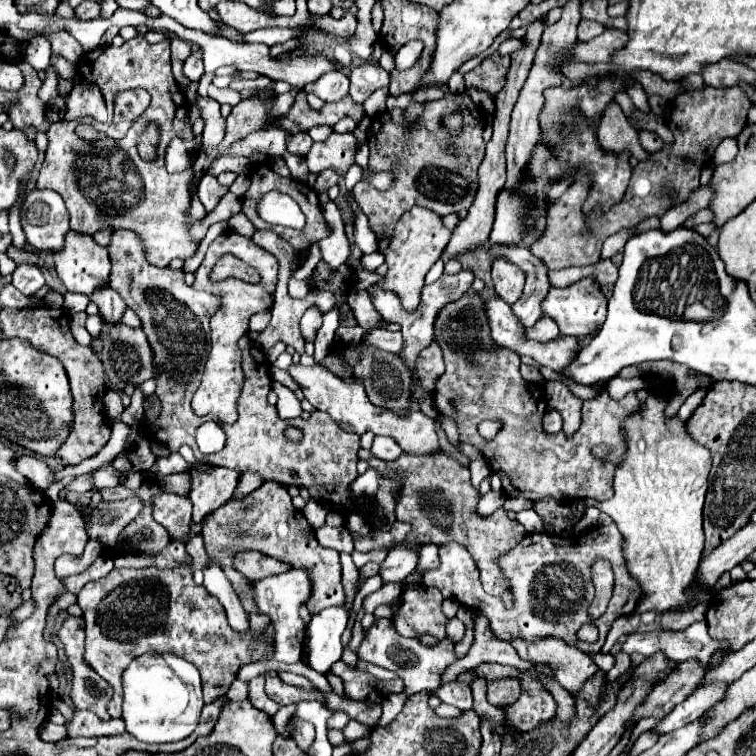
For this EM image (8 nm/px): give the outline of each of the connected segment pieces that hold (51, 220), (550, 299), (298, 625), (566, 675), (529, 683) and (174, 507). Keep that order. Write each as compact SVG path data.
M32 189L20 213L26 241L38 251L58 251L68 233L68 211L56 191Z
M590 275L590 277L584 277L564 289L550 289L548 297L542 303L542 309L544 309L544 315L552 317L558 323L562 335L586 337L586 335L598 333L600 325L604 325L604 317L608 315L606 305L608 305L608 301L600 289L596 277Z
M292 569L280 575L264 577L256 583L252 583L256 607L260 613L268 615L275 628L275 653L276 661L284 663L296 663L304 659L304 637L306 637L306 623L298 615L298 607L308 601L310 597L310 581L306 577L306 571Z
M548 637L532 643L516 639L512 641L512 645L518 651L520 659L530 661L532 665L552 665L552 669L556 669L554 679L572 695L576 693L576 689L580 689L580 685L584 685L584 681L600 671L588 655L584 655L576 647L568 647L560 639Z
M522 675L522 695L516 703L506 705L506 721L514 729L526 733L556 717L556 701L530 675Z
M164 493L154 501L154 519L168 531L172 541L188 543L192 525L192 503L188 497Z

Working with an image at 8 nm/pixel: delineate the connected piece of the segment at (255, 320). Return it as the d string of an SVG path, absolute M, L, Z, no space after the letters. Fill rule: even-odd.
M260 311L250 317L250 329L266 329L270 323L270 311Z

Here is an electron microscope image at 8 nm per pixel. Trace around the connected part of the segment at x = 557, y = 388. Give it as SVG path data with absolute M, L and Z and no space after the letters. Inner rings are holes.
M548 381L544 389L548 396L548 405L556 409L564 419L562 431L566 433L566 437L572 437L580 427L582 401L574 397L564 383L558 381Z

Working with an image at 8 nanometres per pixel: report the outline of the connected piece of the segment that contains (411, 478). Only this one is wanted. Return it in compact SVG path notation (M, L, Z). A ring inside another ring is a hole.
M360 447L358 459L368 461L368 465L376 469L380 475L404 473L404 489L400 491L400 501L396 501L396 517L398 521L410 523L414 527L408 533L410 539L432 541L436 545L446 545L450 541L462 543L472 553L472 557L476 557L484 589L490 595L504 593L506 581L500 569L494 565L494 557L502 549L512 549L526 535L526 529L516 519L510 519L504 509L494 511L490 517L476 515L476 503L480 493L470 483L468 467L462 467L456 459L452 459L444 451L424 457L410 457L402 453L396 461L382 461L372 457L368 449Z

